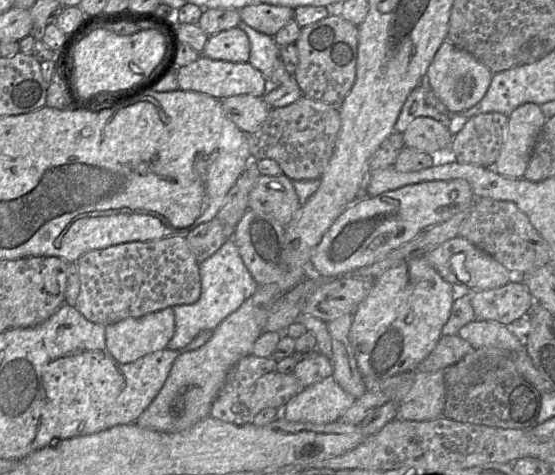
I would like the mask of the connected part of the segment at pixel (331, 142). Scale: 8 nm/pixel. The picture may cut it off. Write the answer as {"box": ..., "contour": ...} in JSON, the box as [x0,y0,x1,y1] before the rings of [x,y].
{"box":[247,95,340,180],"contour":[[[302,95],[285,107],[271,109],[260,128],[247,134],[251,159],[273,159],[291,180],[320,179],[332,157],[340,127],[338,105]]]}

